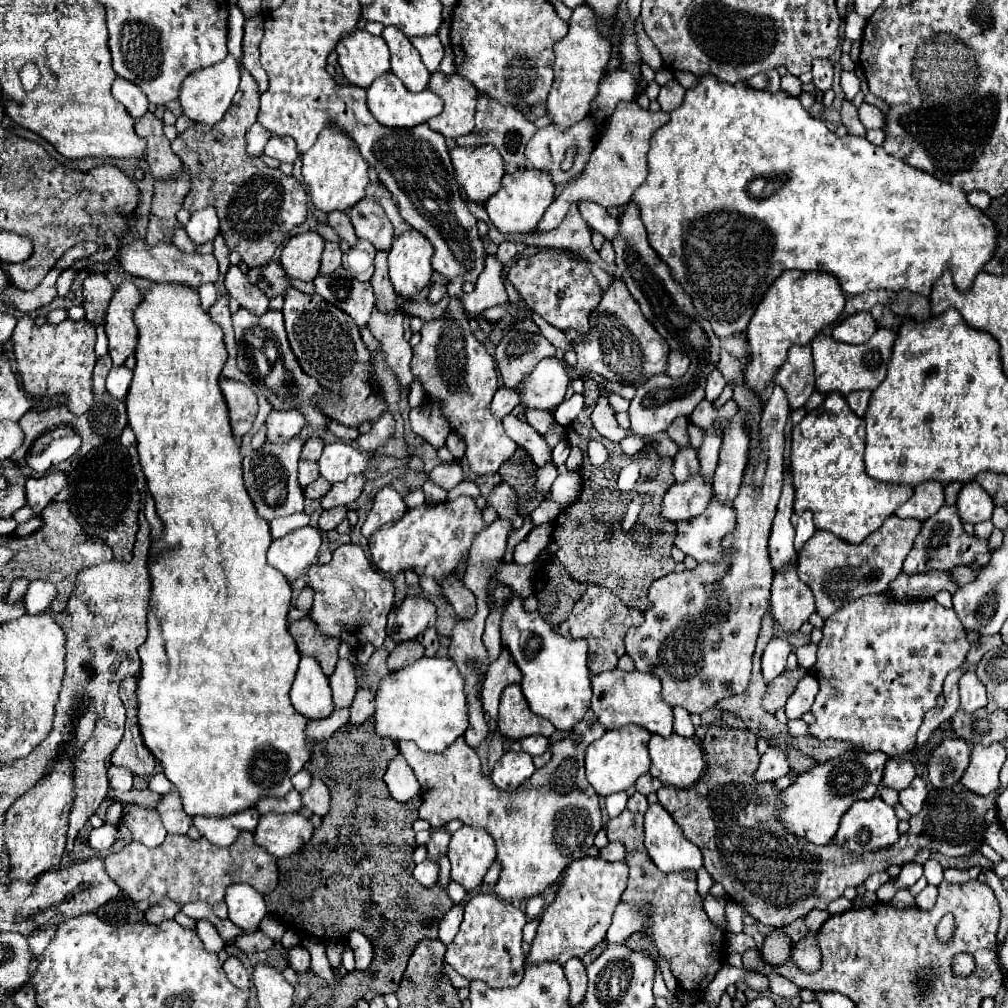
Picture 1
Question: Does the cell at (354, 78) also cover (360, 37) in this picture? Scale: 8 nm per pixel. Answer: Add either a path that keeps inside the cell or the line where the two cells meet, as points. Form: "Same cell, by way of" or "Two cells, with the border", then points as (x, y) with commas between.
Same cell, by way of (362, 78), (366, 44)

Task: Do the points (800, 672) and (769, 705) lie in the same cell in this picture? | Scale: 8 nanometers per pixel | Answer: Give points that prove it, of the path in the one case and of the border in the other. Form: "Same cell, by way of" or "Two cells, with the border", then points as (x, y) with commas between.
Same cell, by way of (784, 689)

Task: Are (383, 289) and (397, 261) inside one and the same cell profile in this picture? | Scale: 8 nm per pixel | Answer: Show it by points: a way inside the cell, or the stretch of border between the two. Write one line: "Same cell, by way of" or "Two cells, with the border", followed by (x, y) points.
Two cells, with the border (387, 252), (389, 278), (398, 295)

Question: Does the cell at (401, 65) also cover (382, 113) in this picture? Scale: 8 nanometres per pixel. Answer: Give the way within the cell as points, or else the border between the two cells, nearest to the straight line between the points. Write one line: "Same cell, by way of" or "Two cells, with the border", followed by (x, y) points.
Two cells, with the border (390, 70), (412, 93), (419, 93), (427, 88)

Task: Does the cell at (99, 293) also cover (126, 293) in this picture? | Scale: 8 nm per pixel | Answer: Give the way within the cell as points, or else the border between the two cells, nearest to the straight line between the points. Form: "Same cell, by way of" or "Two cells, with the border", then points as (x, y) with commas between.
Two cells, with the border (103, 324), (105, 323), (105, 316), (107, 313), (107, 304), (110, 304), (110, 299), (111, 296), (114, 294), (115, 288)

